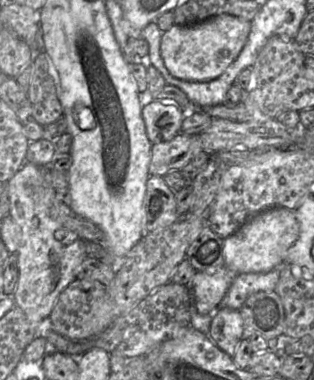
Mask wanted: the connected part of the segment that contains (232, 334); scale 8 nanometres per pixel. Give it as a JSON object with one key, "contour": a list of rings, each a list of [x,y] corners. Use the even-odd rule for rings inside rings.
{"contour":[[[219,306],[212,314],[208,336],[231,357],[243,339],[244,323],[240,310]]]}

